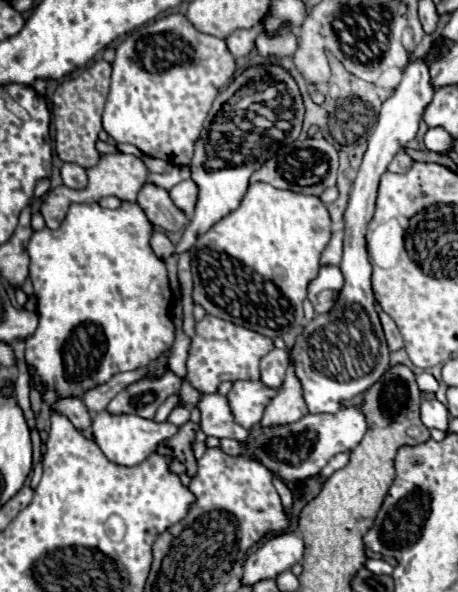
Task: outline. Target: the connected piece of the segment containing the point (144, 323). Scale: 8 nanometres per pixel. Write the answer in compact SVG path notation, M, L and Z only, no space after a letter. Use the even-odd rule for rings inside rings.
M98 202L94 204L70 204L66 220L58 230L44 228L40 232L34 232L30 242L28 242L28 256L30 256L30 278L34 284L34 294L38 300L38 328L32 336L26 340L26 362L28 366L34 368L34 380L44 388L44 402L52 406L58 398L82 398L84 392L108 382L114 374L126 372L126 370L136 370L142 366L148 366L152 360L156 360L162 352L170 350L174 344L174 322L170 318L170 302L172 302L172 290L170 290L170 280L168 280L168 270L166 264L152 252L150 248L150 236L154 232L154 226L150 220L144 216L144 210L132 202L122 202L120 208L108 210L100 208Z

